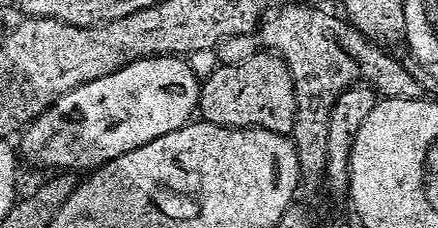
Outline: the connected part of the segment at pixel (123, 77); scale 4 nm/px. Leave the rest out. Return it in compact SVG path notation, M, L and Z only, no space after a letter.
M159 55L130 61L100 79L92 79L57 97L35 121L21 130L21 156L49 171L93 171L128 151L136 151L136 147L144 147L144 143L152 143L152 139L160 139L160 135L168 135L168 131L190 124L198 113L199 88L200 78L194 73L189 60L181 56Z

